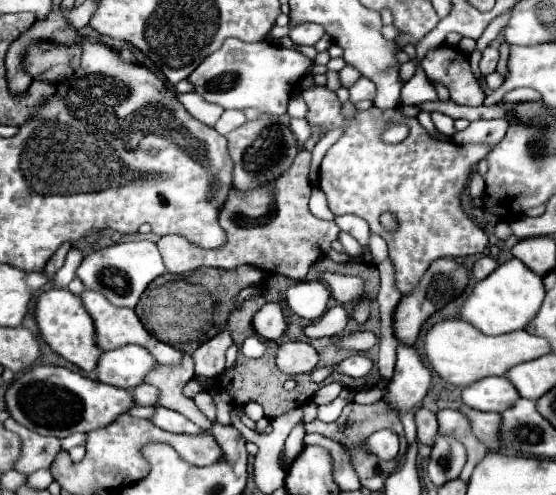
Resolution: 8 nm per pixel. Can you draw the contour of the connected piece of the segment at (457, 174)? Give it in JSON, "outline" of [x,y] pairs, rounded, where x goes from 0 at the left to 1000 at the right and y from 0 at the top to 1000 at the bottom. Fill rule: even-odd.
{"outline":[[[579,172],[547,180],[543,200],[558,216],[550,240],[561,261],[597,265],[604,257],[622,257],[615,281],[608,281],[579,321],[572,374],[601,434],[633,430],[658,442],[665,467],[680,471],[698,491],[701,523],[712,539],[712,580],[723,596],[745,588],[777,527],[871,507],[878,475],[831,426],[827,386],[838,374],[845,345],[885,305],[881,293],[838,289],[824,297],[813,289],[788,289],[770,277],[766,261],[745,236],[723,236],[723,248],[737,261],[737,273],[727,285],[691,289],[687,265],[694,261],[694,248],[701,248],[705,228],[687,228],[669,216],[662,224],[644,224],[633,236],[619,236],[604,188]],[[676,273],[683,273],[683,289],[669,289]],[[687,430],[712,434],[716,459],[709,467],[683,455]]]}

